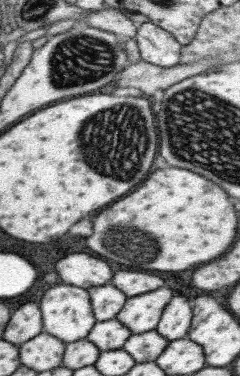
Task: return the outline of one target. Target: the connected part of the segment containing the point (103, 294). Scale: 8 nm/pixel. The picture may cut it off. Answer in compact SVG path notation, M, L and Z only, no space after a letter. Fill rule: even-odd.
M111 283L87 290L91 299L94 317L97 321L114 319L126 303L127 297Z

